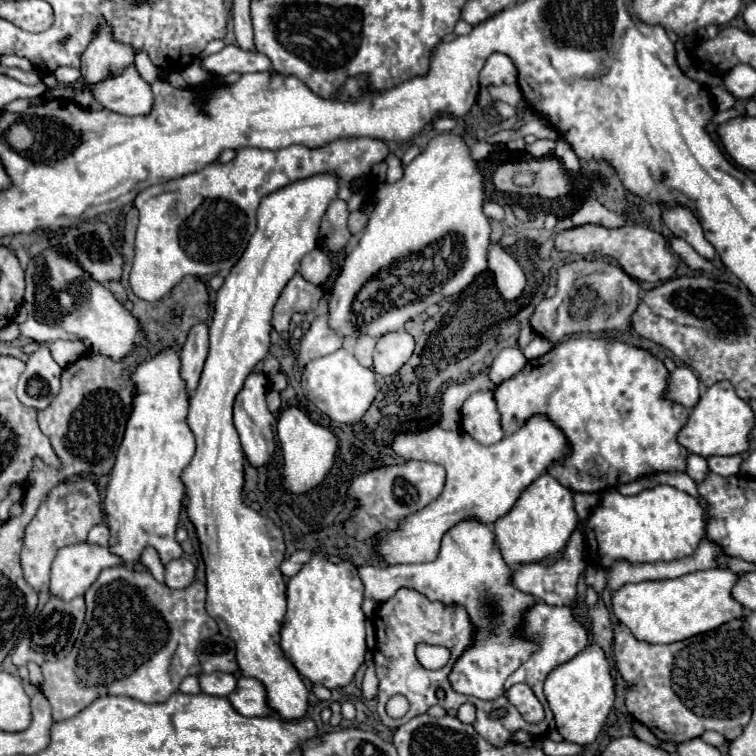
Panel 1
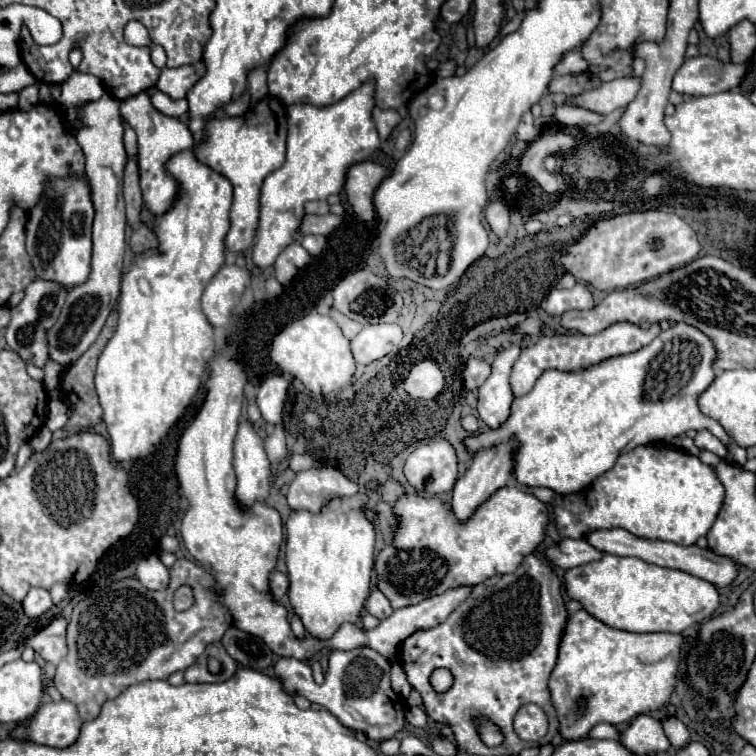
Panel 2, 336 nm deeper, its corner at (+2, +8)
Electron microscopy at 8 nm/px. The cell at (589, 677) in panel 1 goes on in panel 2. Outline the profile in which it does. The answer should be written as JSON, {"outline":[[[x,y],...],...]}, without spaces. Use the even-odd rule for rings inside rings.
{"outline":[[[582,609],[570,613],[560,639],[558,663],[548,681],[560,735],[576,741],[598,723],[630,723],[642,713],[664,707],[676,689],[682,645],[680,633],[630,633],[612,629]]]}

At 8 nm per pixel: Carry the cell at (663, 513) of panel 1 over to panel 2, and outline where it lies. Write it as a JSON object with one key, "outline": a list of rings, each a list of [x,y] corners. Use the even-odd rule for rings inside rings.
{"outline":[[[654,443],[654,445],[640,445],[628,453],[622,453],[616,465],[600,475],[588,491],[560,495],[554,493],[554,521],[560,537],[580,539],[586,531],[592,529],[612,529],[622,527],[638,537],[646,539],[660,539],[670,541],[676,545],[694,545],[698,537],[706,535],[708,529],[714,525],[716,515],[724,503],[724,487],[716,477],[714,467],[704,465],[696,455],[690,455],[670,443]]]}

